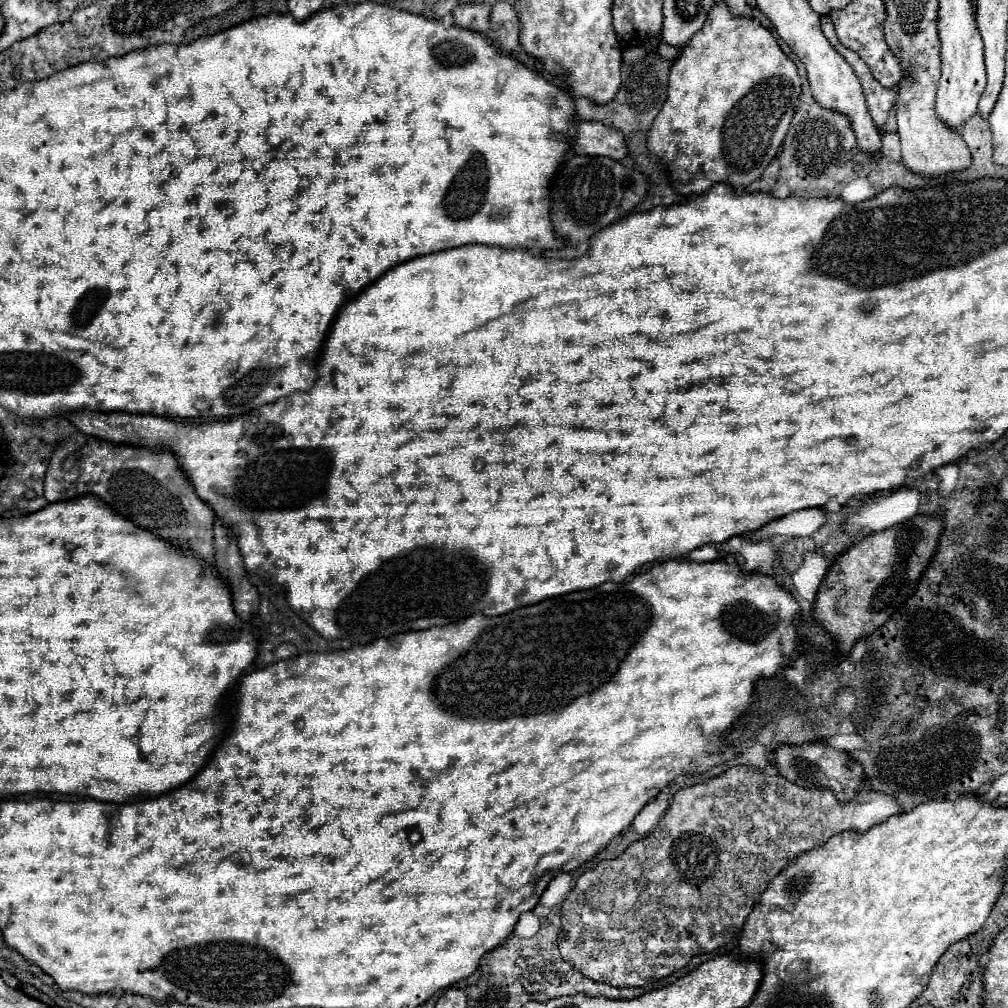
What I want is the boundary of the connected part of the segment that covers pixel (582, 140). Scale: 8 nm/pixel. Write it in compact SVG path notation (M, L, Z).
M578 123L578 137L574 153L604 155L610 159L624 159L630 155L624 135L604 123Z

